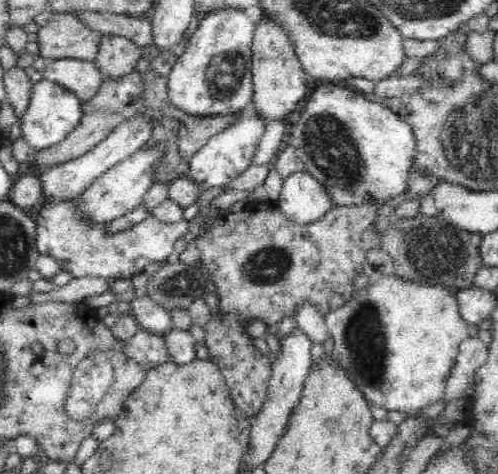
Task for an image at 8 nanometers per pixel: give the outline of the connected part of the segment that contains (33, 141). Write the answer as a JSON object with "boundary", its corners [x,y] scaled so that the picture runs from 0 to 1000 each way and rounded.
{"boundary":[[[84,165],[66,179],[62,207],[52,238],[38,251],[44,287],[60,310],[84,316],[120,302],[139,281],[145,281],[165,251],[161,207],[141,190]]]}

